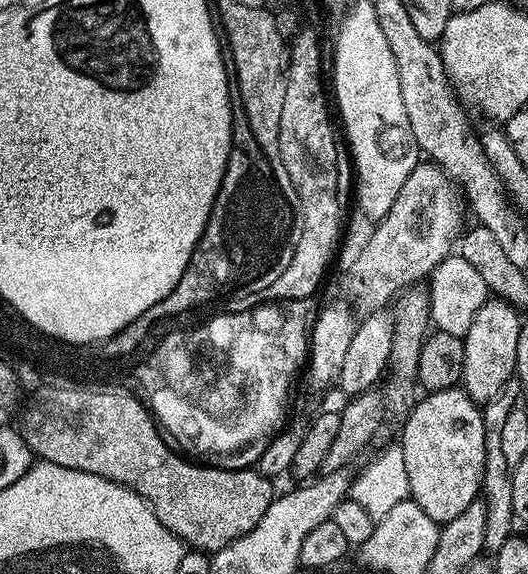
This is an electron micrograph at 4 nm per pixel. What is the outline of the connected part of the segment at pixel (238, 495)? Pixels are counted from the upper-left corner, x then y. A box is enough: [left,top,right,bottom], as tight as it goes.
[19,388,277,552]

